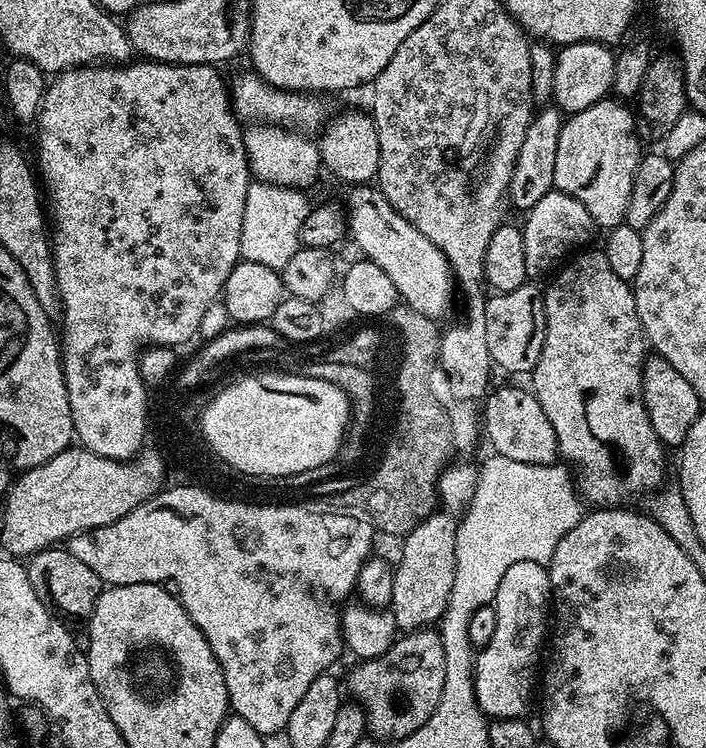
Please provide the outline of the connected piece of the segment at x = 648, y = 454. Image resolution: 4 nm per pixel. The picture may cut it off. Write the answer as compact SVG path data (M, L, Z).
M603 250L588 251L573 255L555 273L556 281L543 289L546 338L542 342L542 354L530 373L530 391L546 418L550 418L550 426L554 426L559 455L576 471L574 483L581 497L589 505L614 508L627 505L627 500L635 496L647 497L665 483L666 446L654 434L644 405L646 337L636 313L632 285L614 274Z

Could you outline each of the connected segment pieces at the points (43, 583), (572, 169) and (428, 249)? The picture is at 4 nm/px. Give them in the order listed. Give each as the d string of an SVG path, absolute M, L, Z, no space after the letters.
M53 546L44 548L31 557L26 564L30 586L34 586L34 594L38 594L38 602L46 606L46 610L55 612L62 623L72 626L75 620L87 621L91 617L94 606L102 591L102 581L90 566L86 566L79 558L74 558L67 547Z
M616 98L594 102L594 106L586 106L586 110L571 113L558 134L553 189L561 197L569 196L572 199L569 201L584 208L600 230L611 230L624 223L626 206L630 206L630 190L634 190L634 176L642 155L637 117L627 106Z
M356 186L351 189L346 203L346 228L350 240L360 247L359 255L372 260L394 282L396 295L403 303L414 306L423 314L433 318L449 315L448 307L454 296L454 277L452 267L446 262L444 252L426 238L426 234L402 218L390 206L390 202L376 186Z

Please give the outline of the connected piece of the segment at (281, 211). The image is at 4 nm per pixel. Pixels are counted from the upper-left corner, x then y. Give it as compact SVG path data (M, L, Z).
M251 181L247 188L246 205L242 216L242 235L239 239L241 259L270 266L276 271L283 268L301 248L302 224L309 216L312 202L299 189Z

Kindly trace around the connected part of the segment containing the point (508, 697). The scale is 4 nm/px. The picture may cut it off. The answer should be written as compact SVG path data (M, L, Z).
M514 562L498 586L494 607L498 614L498 627L494 629L494 638L486 647L479 649L474 656L472 681L476 691L476 701L485 717L492 720L519 720L527 717L528 707L532 704L532 687L537 687L536 663L540 660L540 647L546 636L546 622L550 620L551 584L548 569L538 562Z

